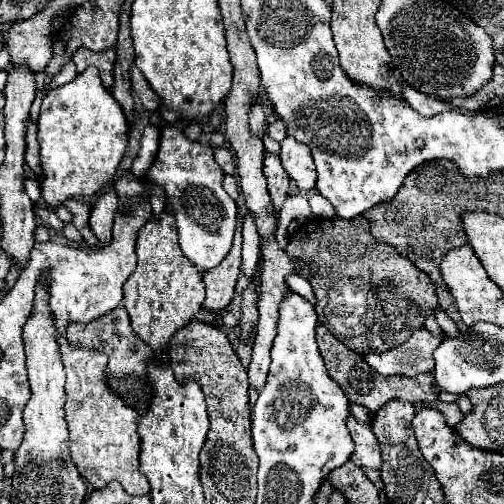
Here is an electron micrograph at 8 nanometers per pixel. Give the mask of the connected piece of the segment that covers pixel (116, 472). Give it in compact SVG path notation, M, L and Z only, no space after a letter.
M58 338L62 362L66 368L66 422L70 432L70 454L78 472L94 486L104 488L110 482L118 482L128 494L142 496L150 492L148 480L138 472L140 438L136 434L138 414L128 408L116 394L112 394L104 382L106 354L94 350L82 350L72 346L64 338Z

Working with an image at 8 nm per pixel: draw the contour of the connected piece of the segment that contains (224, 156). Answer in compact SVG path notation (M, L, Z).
M214 148L214 158L218 162L218 166L228 172L228 174L234 174L236 170L236 164L230 150L226 148Z

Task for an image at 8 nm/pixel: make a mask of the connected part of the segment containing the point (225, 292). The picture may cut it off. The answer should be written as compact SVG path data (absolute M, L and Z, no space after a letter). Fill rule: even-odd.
M238 220L236 226L236 236L234 236L234 246L230 254L222 260L220 266L204 274L204 286L206 286L206 300L204 300L204 310L210 314L220 316L220 312L226 310L230 300L234 298L234 286L240 276L240 264L242 264L242 220Z

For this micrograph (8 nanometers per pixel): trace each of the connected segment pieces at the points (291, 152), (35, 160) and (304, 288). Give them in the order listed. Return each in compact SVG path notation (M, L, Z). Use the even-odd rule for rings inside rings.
M286 136L282 142L282 152L280 160L284 170L292 180L296 180L300 190L312 190L316 184L316 170L314 170L314 160L312 152L306 144L298 142L294 136Z
M28 122L28 132L26 132L26 164L38 178L42 178L42 164L40 164L40 154L38 154L34 122Z
M291 274L286 277L286 283L290 287L291 291L300 294L313 306L315 306L316 297L307 279L304 278L303 280L301 276L297 274Z

